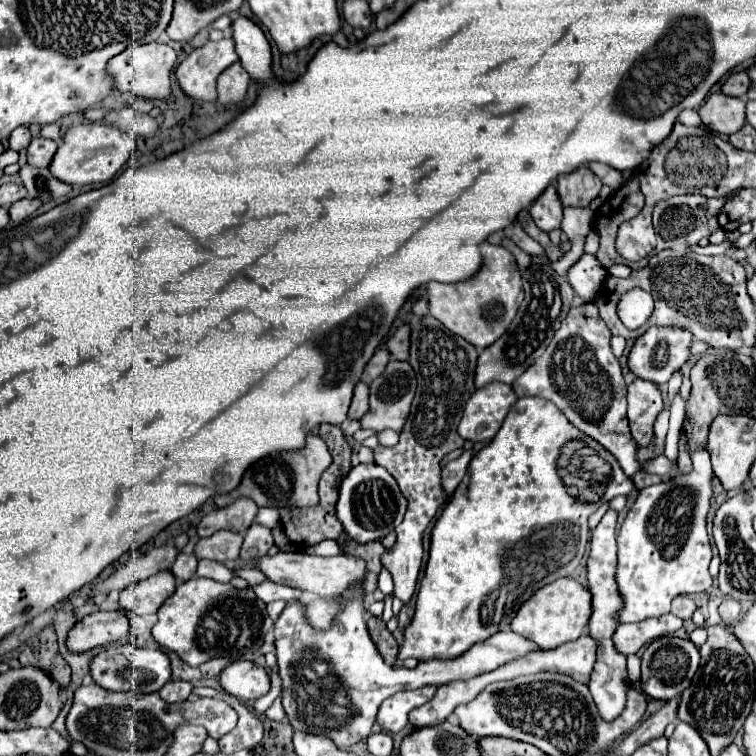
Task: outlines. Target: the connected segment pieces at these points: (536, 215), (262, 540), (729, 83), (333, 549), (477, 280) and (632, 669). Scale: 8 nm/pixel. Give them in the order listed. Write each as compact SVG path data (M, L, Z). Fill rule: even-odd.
M548 186L548 190L544 190L544 194L532 204L530 208L530 216L534 218L536 226L542 230L542 232L552 232L556 228L560 228L560 222L562 222L562 204L560 204L560 198L556 194L556 188L554 186Z
M252 524L248 532L244 534L244 544L240 550L240 560L248 566L252 566L256 560L268 554L268 550L274 546L272 532L260 524Z
M734 72L728 76L728 80L722 84L722 92L726 96L734 96L734 98L742 98L750 88L750 78L746 72Z
M324 540L324 542L316 544L316 546L306 548L306 552L308 554L314 554L314 556L336 556L336 554L342 552L342 548L334 540Z
M488 242L480 244L480 252L484 256L484 264L474 278L458 284L440 284L440 282L428 284L430 314L438 318L448 330L452 330L454 334L462 336L466 342L476 346L478 352L488 348L508 330L520 302L524 300L522 278L516 268L514 256L506 248L492 246Z
M634 654L628 656L628 678L632 684L640 680L640 658Z

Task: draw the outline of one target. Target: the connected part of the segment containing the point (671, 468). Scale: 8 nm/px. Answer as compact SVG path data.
M656 456L656 458L652 458L652 460L646 460L646 462L642 462L642 468L644 468L648 474L658 474L658 476L662 476L664 480L676 474L676 466L674 466L666 456Z

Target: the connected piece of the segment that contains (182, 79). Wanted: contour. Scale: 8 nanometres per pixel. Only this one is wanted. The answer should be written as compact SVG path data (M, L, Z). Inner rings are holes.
M224 38L220 42L206 42L192 50L176 68L176 78L182 90L196 100L216 100L214 80L222 70L238 60L234 40Z

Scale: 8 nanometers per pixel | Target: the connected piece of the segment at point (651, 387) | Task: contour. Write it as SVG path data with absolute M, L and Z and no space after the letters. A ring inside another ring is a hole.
M636 378L628 386L628 422L638 446L648 446L654 438L654 420L662 410L662 392L656 384Z

